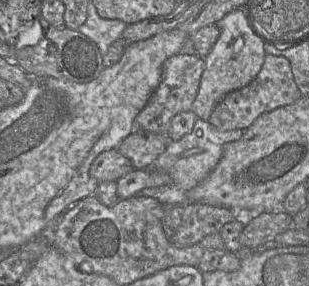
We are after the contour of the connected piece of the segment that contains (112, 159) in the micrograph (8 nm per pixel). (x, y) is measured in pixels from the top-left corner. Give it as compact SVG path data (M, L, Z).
M117 148L101 152L92 162L90 175L99 182L117 181L134 168L131 161Z

